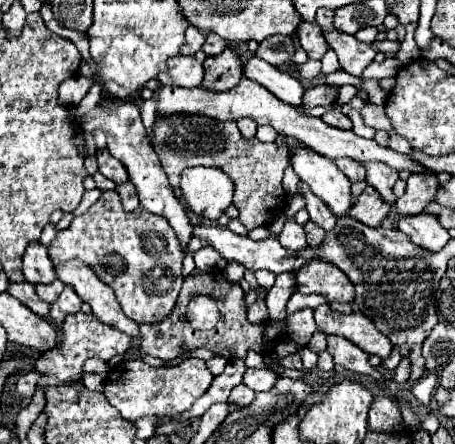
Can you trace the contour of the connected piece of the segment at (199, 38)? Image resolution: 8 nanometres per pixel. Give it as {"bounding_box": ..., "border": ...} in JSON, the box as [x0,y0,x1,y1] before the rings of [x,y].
{"bounding_box":[181,26,205,56],"border":[[[189,26],[187,28],[187,34],[185,34],[185,44],[181,48],[181,54],[187,56],[187,54],[195,54],[197,50],[201,50],[205,42],[205,34],[201,30],[197,30],[195,26]]]}

